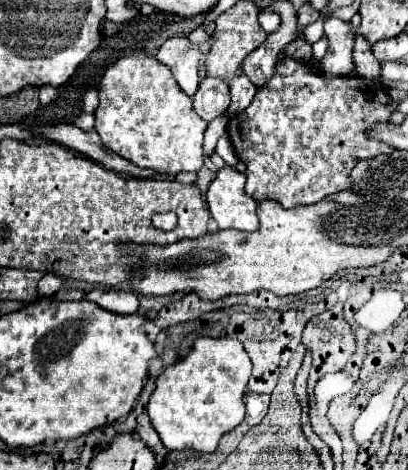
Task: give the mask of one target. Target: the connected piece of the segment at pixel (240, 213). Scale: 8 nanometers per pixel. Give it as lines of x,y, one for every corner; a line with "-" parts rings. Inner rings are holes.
225,165
223,169
219,169
217,177
211,181
205,199
207,199
207,205
209,205
209,213
217,221
219,229
255,231
259,227
257,213
255,213
257,203
245,193
245,173
239,173
237,169

